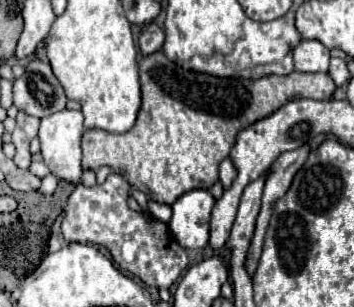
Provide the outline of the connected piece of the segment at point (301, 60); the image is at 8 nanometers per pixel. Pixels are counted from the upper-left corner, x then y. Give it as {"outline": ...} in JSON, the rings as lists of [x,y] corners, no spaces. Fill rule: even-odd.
{"outline":[[[303,39],[295,49],[293,49],[293,61],[297,71],[327,71],[329,69],[329,49],[315,39]]]}

